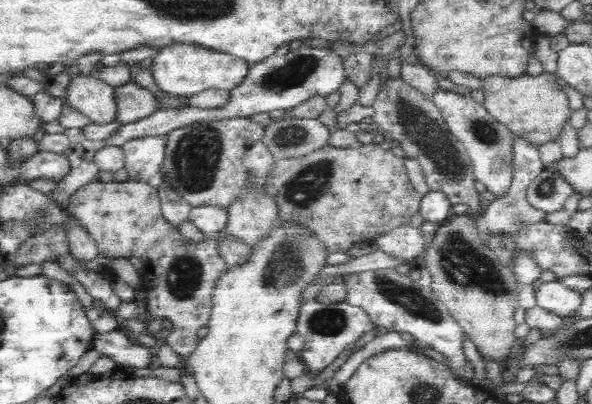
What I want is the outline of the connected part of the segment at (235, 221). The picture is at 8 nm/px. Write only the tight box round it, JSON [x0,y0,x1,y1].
[225,188,281,246]

